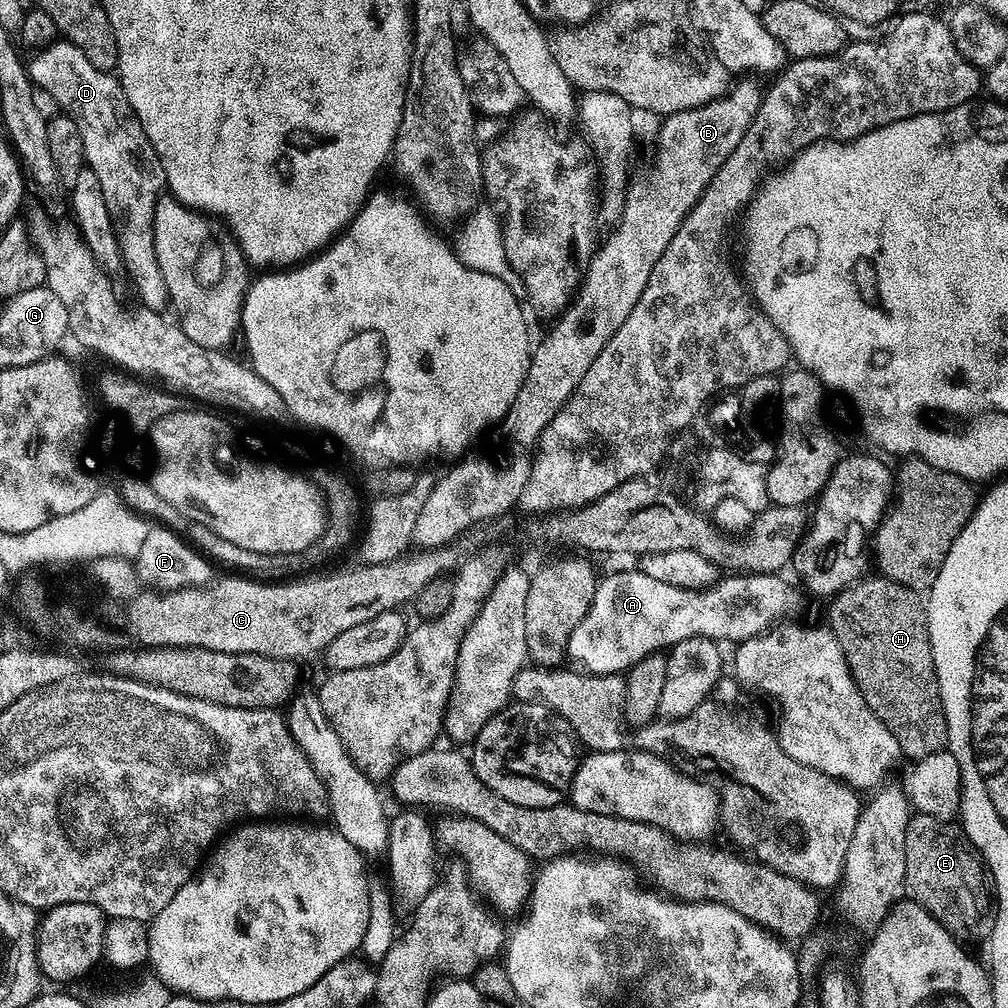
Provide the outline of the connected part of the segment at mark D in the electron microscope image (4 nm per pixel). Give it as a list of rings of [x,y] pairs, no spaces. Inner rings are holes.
[[[56,42],[51,46],[35,53],[36,61],[31,62],[31,77],[35,87],[45,88],[58,102],[60,112],[68,116],[77,124],[78,133],[84,147],[84,164],[94,170],[102,195],[106,200],[106,209],[112,219],[113,230],[116,232],[118,250],[123,271],[128,271],[128,280],[136,291],[141,305],[158,313],[163,313],[169,307],[166,282],[162,282],[162,269],[158,266],[158,254],[154,250],[154,210],[165,191],[164,171],[162,162],[150,146],[150,138],[146,138],[146,130],[138,122],[126,94],[122,90],[119,79],[113,73],[98,70],[78,50],[78,46],[67,42]]]

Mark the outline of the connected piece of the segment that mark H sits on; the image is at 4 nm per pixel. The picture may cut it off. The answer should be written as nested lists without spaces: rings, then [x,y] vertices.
[[[875,575],[861,578],[831,597],[826,624],[832,629],[834,638],[838,638],[838,646],[842,646],[846,666],[866,706],[874,710],[886,730],[890,730],[901,753],[913,761],[920,760],[941,751],[946,744],[944,712],[940,708],[940,691],[936,688],[936,671],[928,637],[928,614],[917,593],[898,582],[884,579],[883,575]]]

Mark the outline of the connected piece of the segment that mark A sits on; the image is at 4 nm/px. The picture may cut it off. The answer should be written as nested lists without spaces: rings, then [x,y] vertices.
[[[639,570],[601,575],[584,617],[578,626],[574,626],[574,634],[570,634],[567,655],[571,659],[573,656],[581,664],[577,665],[589,673],[620,674],[644,656],[671,649],[673,644],[686,638],[701,636],[717,642],[739,642],[762,636],[788,618],[783,616],[790,615],[800,604],[799,594],[782,577],[780,574],[728,574],[708,588],[686,590],[678,586],[666,586],[666,582],[657,582],[655,578],[650,578],[650,574]]]

